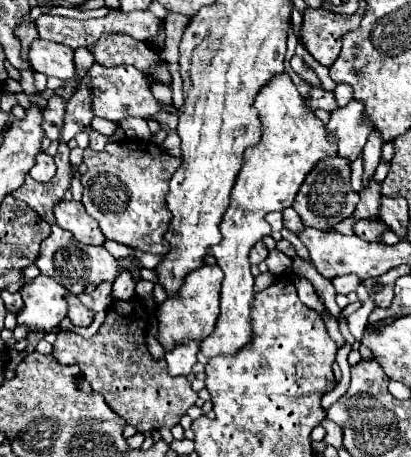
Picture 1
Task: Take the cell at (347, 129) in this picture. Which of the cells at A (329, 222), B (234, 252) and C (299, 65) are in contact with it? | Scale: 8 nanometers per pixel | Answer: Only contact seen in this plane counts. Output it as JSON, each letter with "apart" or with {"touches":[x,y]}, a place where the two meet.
{"A":{"touches":[343,159]},"B":{"touches":[330,139]},"C":"apart"}

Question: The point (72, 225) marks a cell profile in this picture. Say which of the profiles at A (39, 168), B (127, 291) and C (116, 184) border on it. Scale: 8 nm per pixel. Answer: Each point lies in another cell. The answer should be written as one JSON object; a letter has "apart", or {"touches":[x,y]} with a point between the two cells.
{"A":"apart","B":"apart","C":{"touches":[93,218]}}

